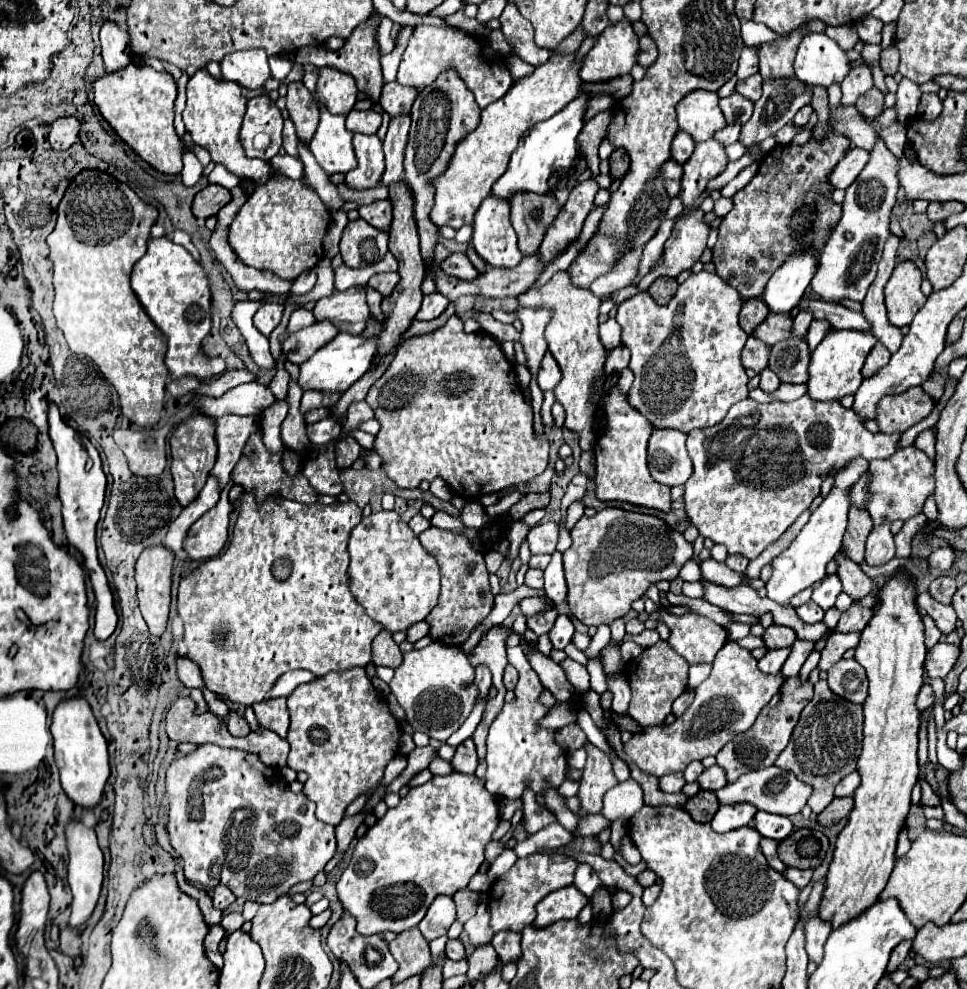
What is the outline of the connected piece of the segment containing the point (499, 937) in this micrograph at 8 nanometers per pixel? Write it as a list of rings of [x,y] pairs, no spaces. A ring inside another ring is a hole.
[[[500,931],[492,939],[492,947],[496,949],[502,963],[510,963],[510,961],[516,963],[522,955],[522,951],[520,951],[520,933]]]

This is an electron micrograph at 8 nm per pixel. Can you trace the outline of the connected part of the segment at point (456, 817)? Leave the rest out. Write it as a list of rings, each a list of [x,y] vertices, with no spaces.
[[[436,775],[428,783],[410,789],[398,807],[388,809],[384,819],[380,819],[362,839],[358,839],[352,859],[336,885],[342,907],[356,917],[356,931],[360,935],[372,935],[384,931],[402,933],[416,927],[438,895],[454,895],[458,889],[468,885],[484,861],[484,845],[490,843],[498,823],[500,815],[496,801],[484,789],[484,781],[476,775]]]

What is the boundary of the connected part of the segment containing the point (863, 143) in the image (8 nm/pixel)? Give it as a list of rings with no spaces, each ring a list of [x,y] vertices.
[[[842,107],[836,113],[830,113],[830,119],[834,121],[832,131],[844,133],[852,145],[862,147],[866,151],[872,151],[872,147],[878,141],[878,135],[874,129],[860,117],[856,107]]]

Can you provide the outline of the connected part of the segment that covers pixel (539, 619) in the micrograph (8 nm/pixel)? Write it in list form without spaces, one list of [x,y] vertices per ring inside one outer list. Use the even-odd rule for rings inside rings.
[[[546,609],[546,611],[540,611],[532,617],[526,617],[526,625],[528,629],[532,629],[536,635],[544,635],[552,629],[552,623],[556,621],[558,617],[558,611],[556,609]]]

